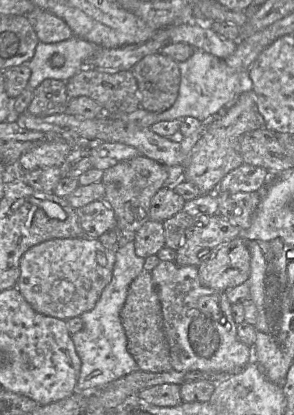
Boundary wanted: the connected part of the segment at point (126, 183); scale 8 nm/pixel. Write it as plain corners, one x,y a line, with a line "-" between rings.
144,155
121,161
103,171
101,179
105,188
103,201
113,210
117,221
116,228
119,231
133,236
150,220
151,200
164,187
167,177
167,167

